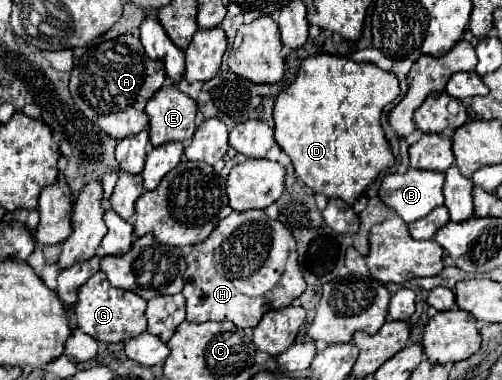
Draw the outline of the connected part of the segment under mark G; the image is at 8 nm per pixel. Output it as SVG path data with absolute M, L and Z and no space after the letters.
M100 270L96 272L88 282L84 282L78 290L78 300L74 304L74 312L78 316L78 328L86 334L90 334L92 338L100 340L100 342L126 342L138 334L142 334L146 330L146 316L144 316L144 310L146 310L146 300L142 300L140 296L136 296L134 292L128 292L128 290L122 290L122 288L114 288L108 280L106 280L106 274Z

